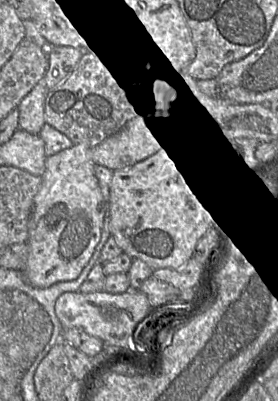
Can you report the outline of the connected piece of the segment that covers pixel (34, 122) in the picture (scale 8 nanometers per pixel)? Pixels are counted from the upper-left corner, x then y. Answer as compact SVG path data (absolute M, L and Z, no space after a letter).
M44 79L22 99L18 106L19 128L33 135L39 135L45 121L45 100L48 87Z

